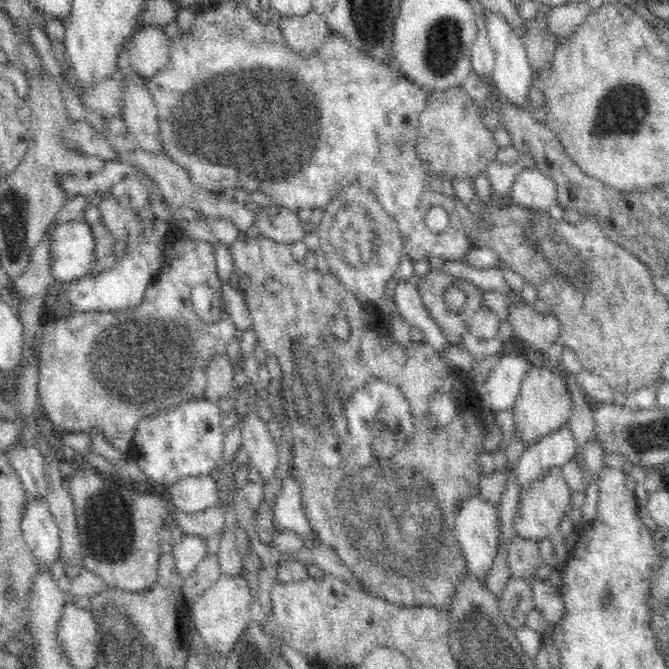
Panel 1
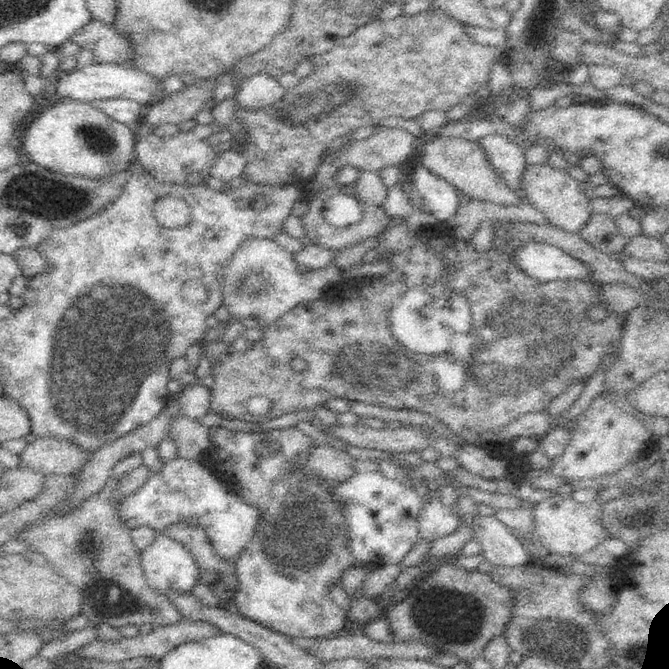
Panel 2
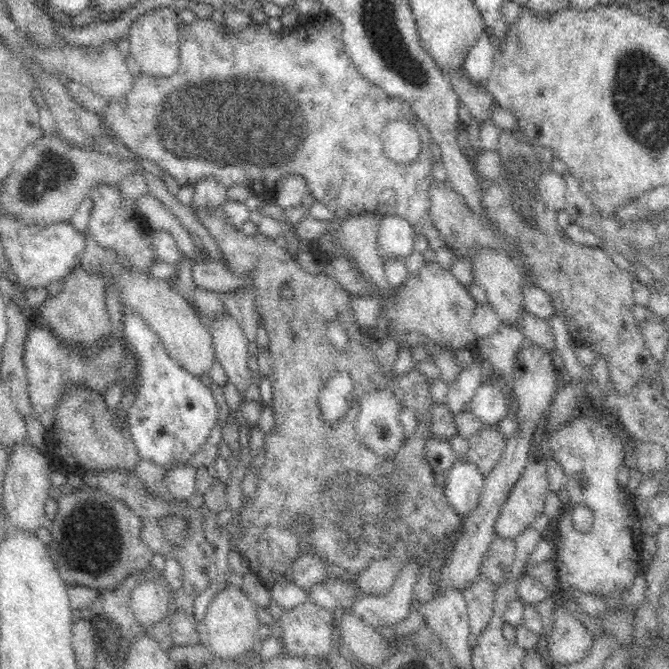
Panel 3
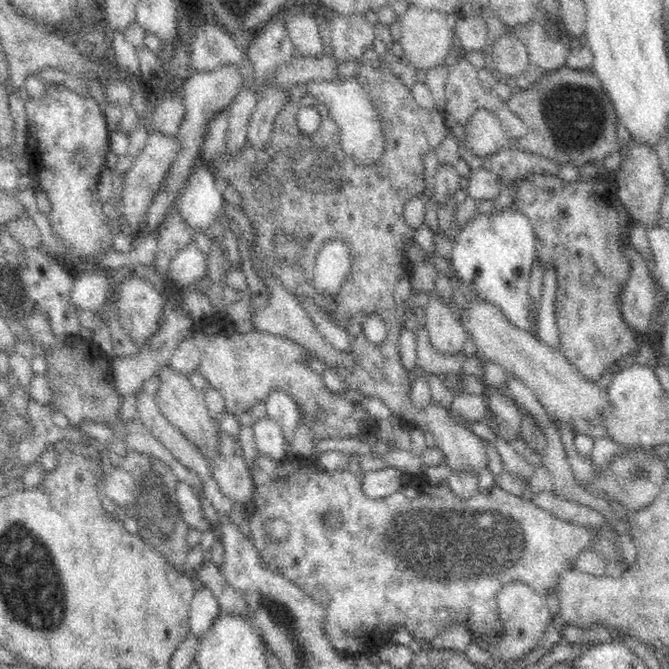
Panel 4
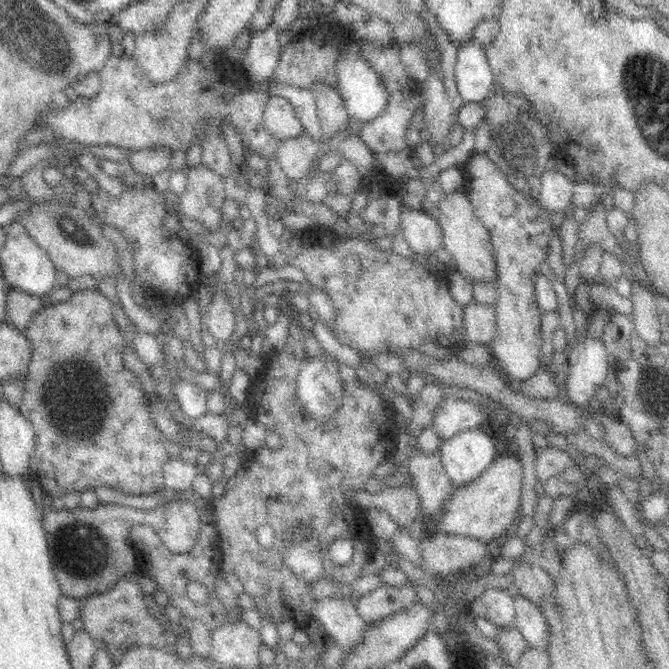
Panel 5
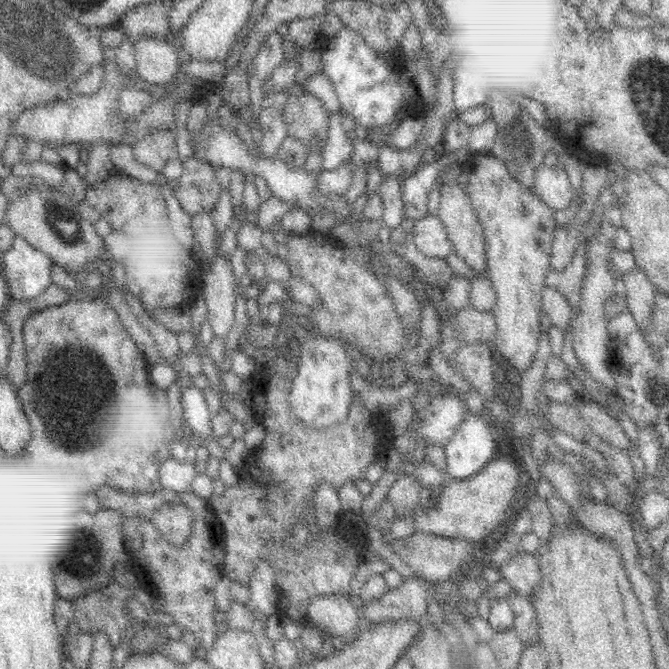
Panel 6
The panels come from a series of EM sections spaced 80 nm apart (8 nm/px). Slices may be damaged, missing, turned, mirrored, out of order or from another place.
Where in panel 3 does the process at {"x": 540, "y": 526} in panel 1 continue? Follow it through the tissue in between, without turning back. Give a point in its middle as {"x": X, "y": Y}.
{"x": 526, "y": 500}

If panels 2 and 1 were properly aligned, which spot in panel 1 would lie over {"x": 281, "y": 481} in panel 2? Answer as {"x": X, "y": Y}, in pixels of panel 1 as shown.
{"x": 179, "y": 330}

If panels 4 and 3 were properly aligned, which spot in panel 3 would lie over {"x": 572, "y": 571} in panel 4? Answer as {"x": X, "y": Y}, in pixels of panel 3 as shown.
{"x": 106, "y": 89}

